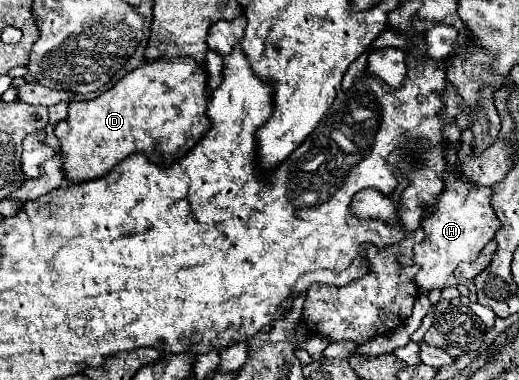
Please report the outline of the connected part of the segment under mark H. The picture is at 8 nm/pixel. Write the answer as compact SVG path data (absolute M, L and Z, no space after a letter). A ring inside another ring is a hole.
M447 83L443 101L445 101L445 115L447 115L445 117L447 125L443 129L443 135L449 139L447 171L443 173L445 189L437 197L437 203L425 211L425 217L421 221L425 239L421 241L419 247L413 249L413 253L415 253L413 261L421 267L419 273L415 275L415 285L417 285L419 295L425 295L431 289L459 285L459 279L455 279L455 275L453 275L455 267L463 261L475 261L479 251L493 239L493 235L499 227L499 219L491 207L491 187L477 187L477 185L469 183L465 177L459 177L453 169L455 151L457 151L459 139L461 139L461 131L459 131L455 119L457 119L457 113L461 111L463 101L451 83Z

